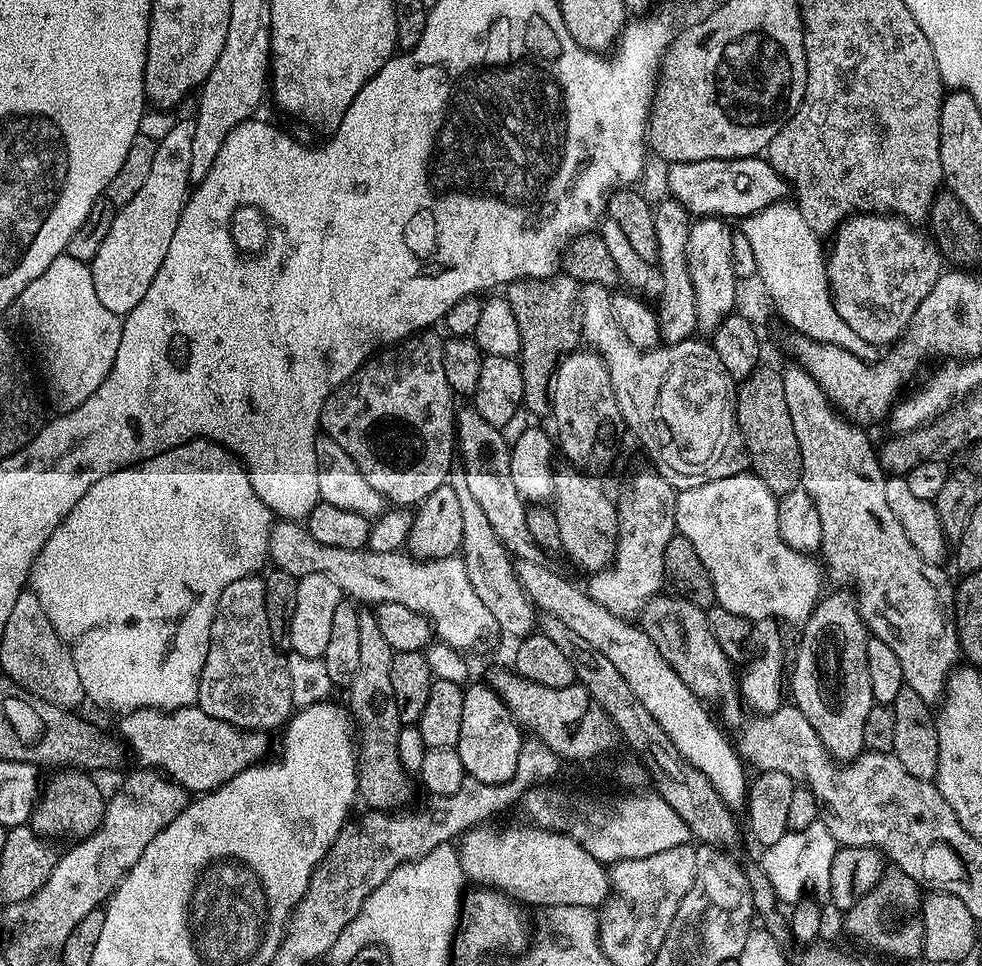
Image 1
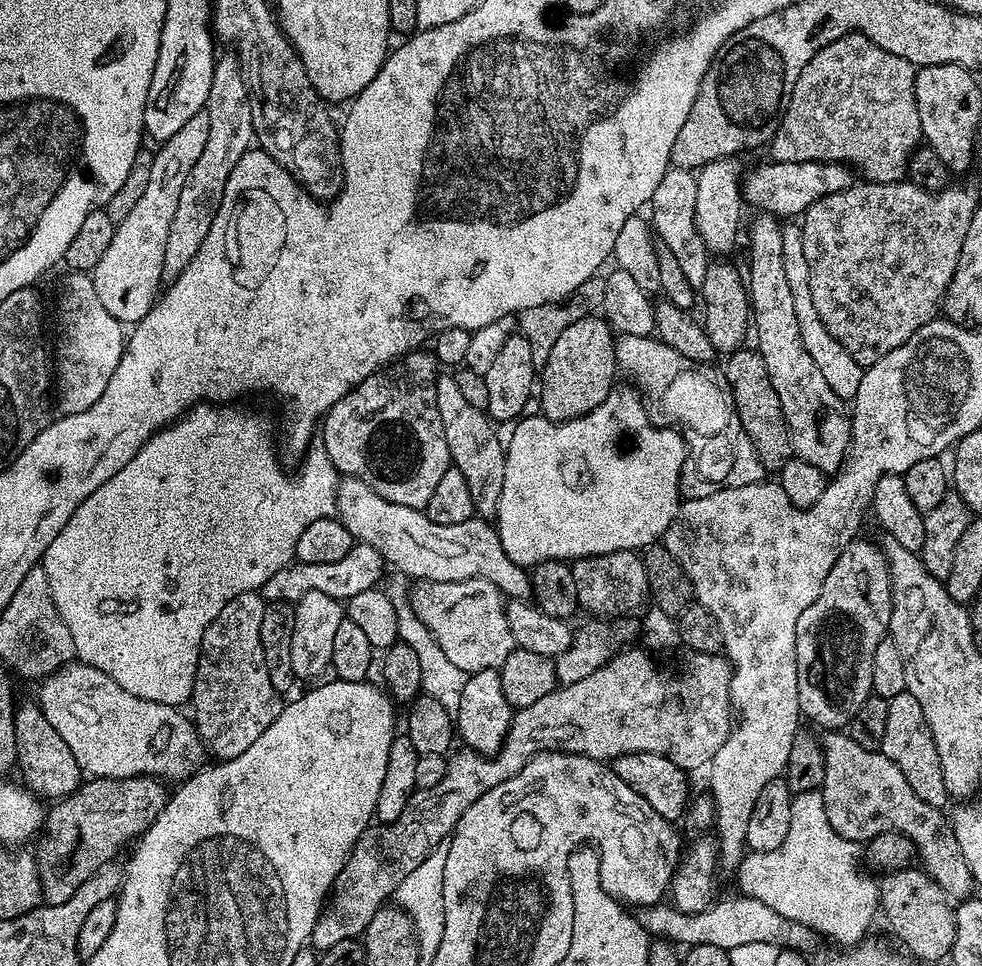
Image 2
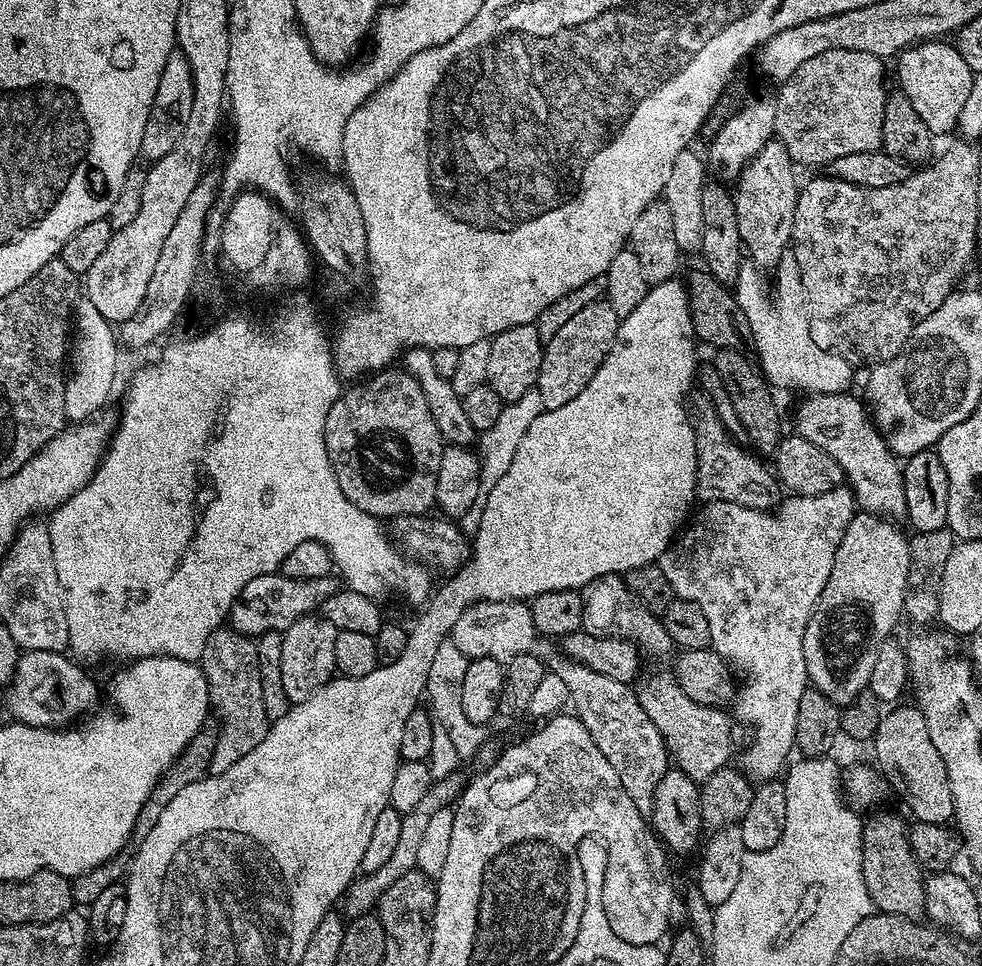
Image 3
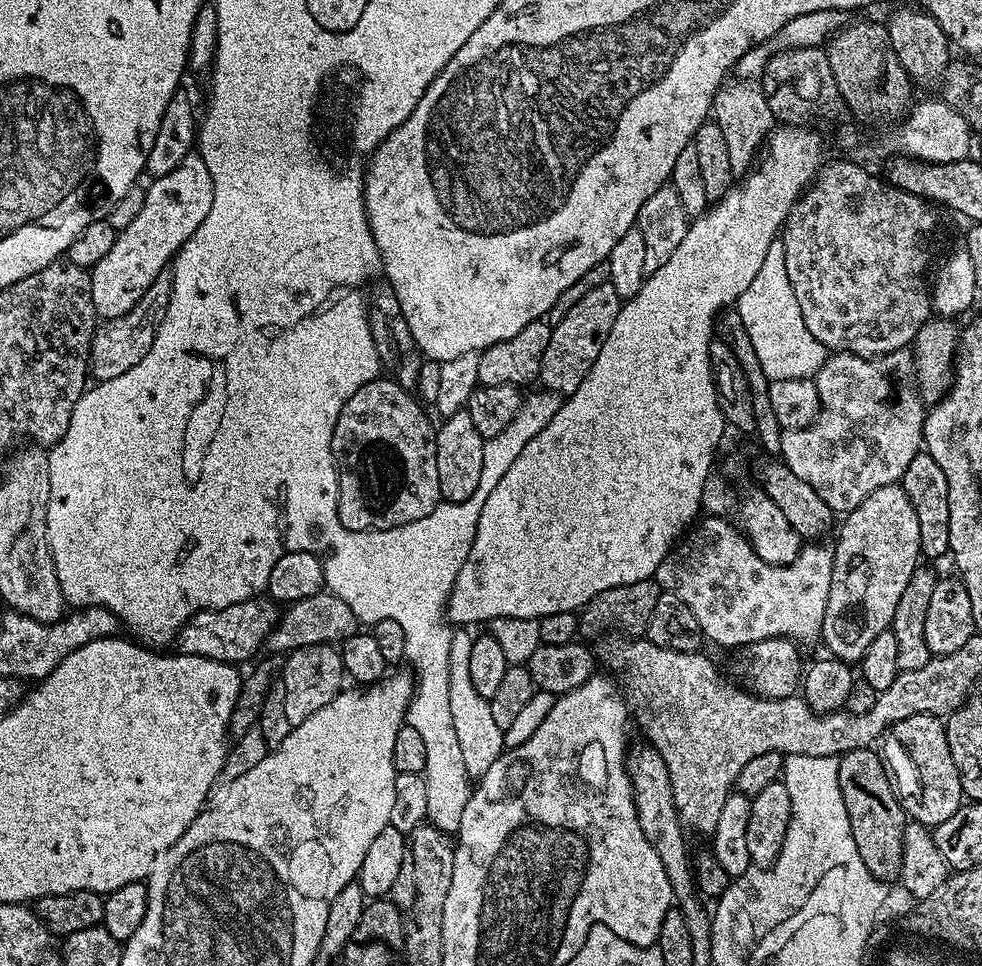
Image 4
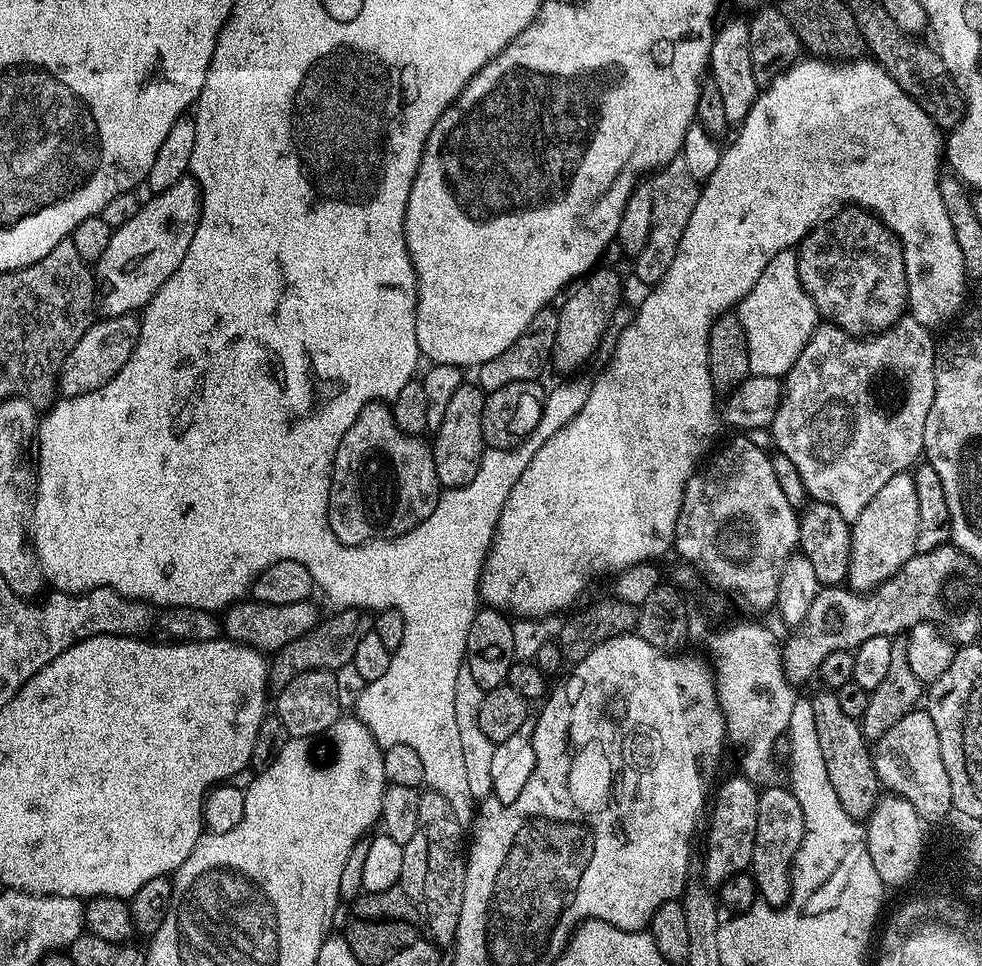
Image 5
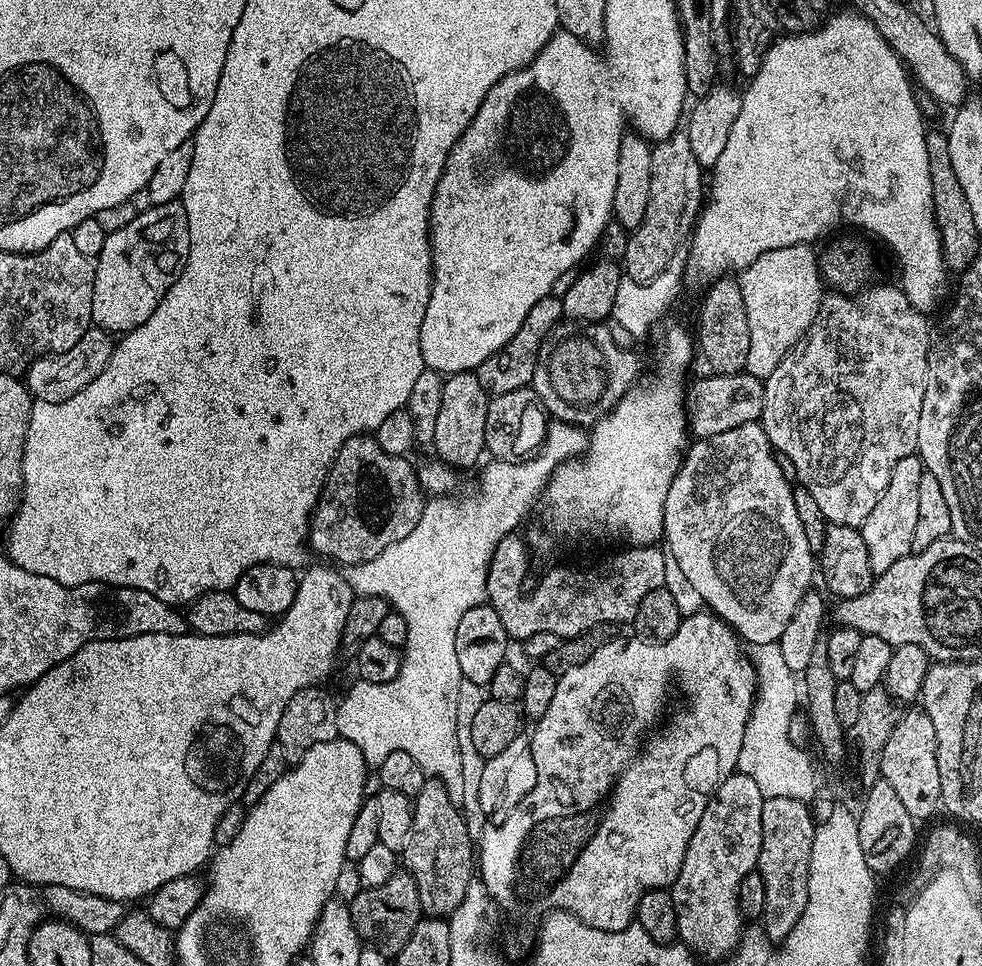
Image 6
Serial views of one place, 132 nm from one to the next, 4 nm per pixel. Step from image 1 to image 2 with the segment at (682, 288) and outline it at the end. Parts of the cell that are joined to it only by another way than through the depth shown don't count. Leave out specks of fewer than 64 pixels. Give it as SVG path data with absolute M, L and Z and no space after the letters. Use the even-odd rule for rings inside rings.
M669 167L668 172L658 182L658 190L654 190L650 201L652 216L650 224L658 237L659 243L674 254L678 267L686 277L686 282L694 289L700 289L708 273L710 253L698 234L698 226L694 222L694 205L698 199L698 182L696 172L687 168Z

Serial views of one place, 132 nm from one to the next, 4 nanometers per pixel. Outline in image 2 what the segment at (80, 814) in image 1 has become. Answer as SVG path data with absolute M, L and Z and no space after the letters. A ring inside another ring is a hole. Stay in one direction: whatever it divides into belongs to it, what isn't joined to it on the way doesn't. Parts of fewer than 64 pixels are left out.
M35 699L20 700L14 714L14 738L16 739L16 768L24 775L23 783L33 796L44 802L55 802L71 796L82 783L82 773L70 746L62 742L62 737L42 714Z

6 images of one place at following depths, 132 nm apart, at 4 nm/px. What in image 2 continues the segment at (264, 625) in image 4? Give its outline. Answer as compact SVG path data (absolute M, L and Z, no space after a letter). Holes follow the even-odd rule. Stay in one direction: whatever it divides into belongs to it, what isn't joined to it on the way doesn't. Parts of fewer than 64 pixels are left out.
M353 543L350 554L345 554L338 562L289 562L273 572L272 576L264 581L262 595L265 601L286 600L295 602L306 594L318 592L330 594L330 598L346 602L354 598L354 594L362 594L362 590L377 587L385 579L386 565L382 554L374 550L374 546Z

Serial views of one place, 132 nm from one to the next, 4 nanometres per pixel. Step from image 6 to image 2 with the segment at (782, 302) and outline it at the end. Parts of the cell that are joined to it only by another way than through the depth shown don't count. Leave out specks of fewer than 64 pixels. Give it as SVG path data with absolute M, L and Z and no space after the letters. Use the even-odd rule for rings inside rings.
M790 226L784 228L782 234L782 254L784 255L784 265L786 266L786 278L790 282L790 290L794 290L794 310L798 310L798 326L802 330L802 342L806 350L810 350L810 358L818 365L818 370L822 370L822 378L830 385L830 390L838 394L840 399L848 402L858 394L858 382L862 382L864 368L854 357L822 326L822 318L818 318L818 310L814 310L814 302L810 298L810 282L808 281L808 271L806 270L806 254L802 254L802 234L799 227Z

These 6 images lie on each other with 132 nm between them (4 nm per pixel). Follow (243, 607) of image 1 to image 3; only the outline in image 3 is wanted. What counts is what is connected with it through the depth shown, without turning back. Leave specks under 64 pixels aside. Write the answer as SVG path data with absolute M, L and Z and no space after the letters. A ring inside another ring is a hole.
M221 626L208 636L198 662L207 678L212 696L211 707L220 721L219 740L208 768L211 775L217 776L230 770L234 763L262 742L271 721L266 718L257 648L251 637L244 636L231 627Z

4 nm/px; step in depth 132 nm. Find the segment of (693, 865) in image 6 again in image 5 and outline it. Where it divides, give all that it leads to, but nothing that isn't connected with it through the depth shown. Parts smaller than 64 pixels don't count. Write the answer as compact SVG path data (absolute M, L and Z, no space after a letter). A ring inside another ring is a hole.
M735 774L716 792L716 809L708 824L708 845L704 848L703 875L709 881L727 882L745 871L754 854L754 830L758 830L758 798L760 792L747 776Z

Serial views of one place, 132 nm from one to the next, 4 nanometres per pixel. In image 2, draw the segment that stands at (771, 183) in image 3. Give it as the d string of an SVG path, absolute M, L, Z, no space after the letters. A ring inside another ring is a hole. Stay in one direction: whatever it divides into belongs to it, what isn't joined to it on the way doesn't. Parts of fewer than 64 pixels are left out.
M760 214L757 217L757 220L752 224L752 229L748 232L748 272L746 268L750 324L754 329L754 340L756 336L757 342L760 343L758 345L760 357L762 362L766 362L766 370L770 374L770 382L774 382L774 391L778 394L778 402L782 402L782 414L786 418L788 440L792 444L792 456L802 462L810 462L810 466L820 469L825 474L835 474L844 467L844 462L848 459L852 442L852 421L849 413L846 411L845 401L841 400L838 394L834 394L834 390L830 390L830 385L826 382L826 378L822 378L822 370L818 370L818 365L815 364L814 358L810 358L810 350L806 350L806 346L802 342L802 330L798 326L798 310L794 310L794 290L790 290L790 282L786 278L786 266L784 265L784 255L782 254L782 234L784 233L784 228L781 221L771 214Z

